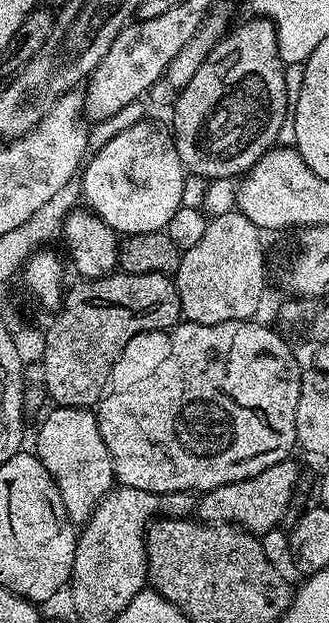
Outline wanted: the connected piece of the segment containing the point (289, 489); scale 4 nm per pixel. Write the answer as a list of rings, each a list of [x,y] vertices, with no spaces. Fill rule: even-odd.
[[[291,458],[282,460],[277,462],[277,466],[269,466],[269,470],[261,470],[261,474],[253,474],[253,478],[241,478],[241,482],[229,482],[202,493],[198,519],[205,524],[235,524],[256,534],[280,527],[299,484],[299,468],[293,461]]]

